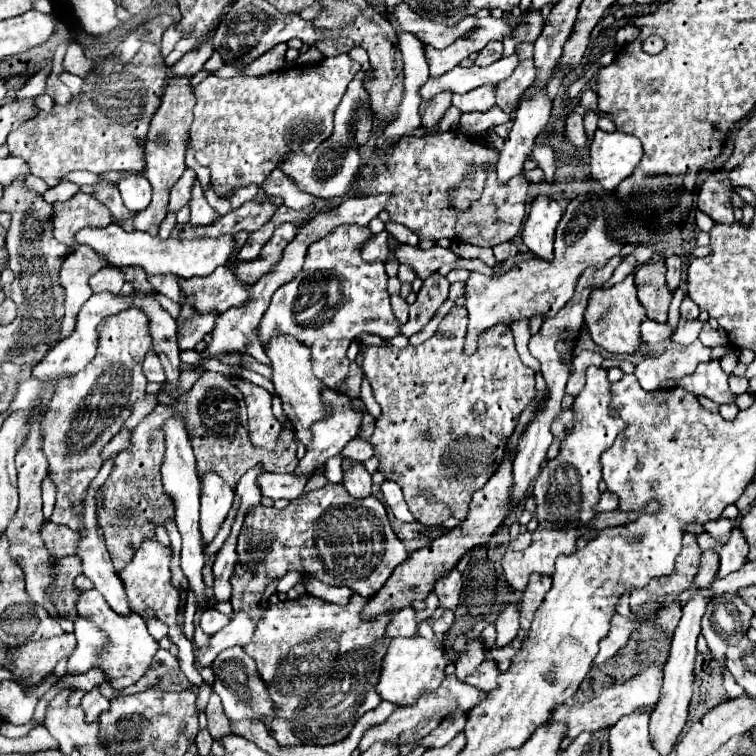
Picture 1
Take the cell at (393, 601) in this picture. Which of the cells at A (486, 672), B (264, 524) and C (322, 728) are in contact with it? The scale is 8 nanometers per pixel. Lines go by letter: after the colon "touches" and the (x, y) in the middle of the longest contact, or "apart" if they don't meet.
A: apart
B: touches (389, 576)
C: touches (376, 615)

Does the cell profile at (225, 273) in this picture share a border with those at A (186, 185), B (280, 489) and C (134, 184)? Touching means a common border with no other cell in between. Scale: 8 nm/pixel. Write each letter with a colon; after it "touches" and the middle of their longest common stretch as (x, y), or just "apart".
A: apart
B: apart
C: apart

